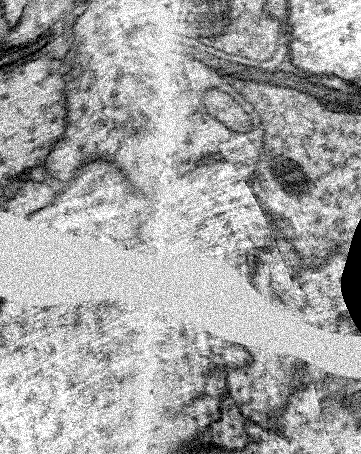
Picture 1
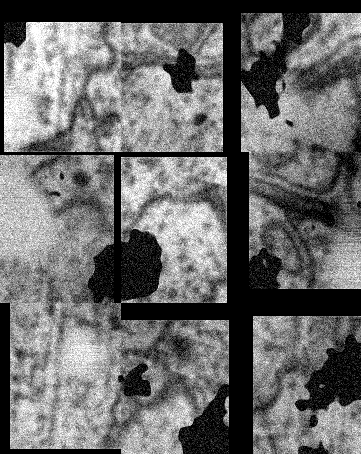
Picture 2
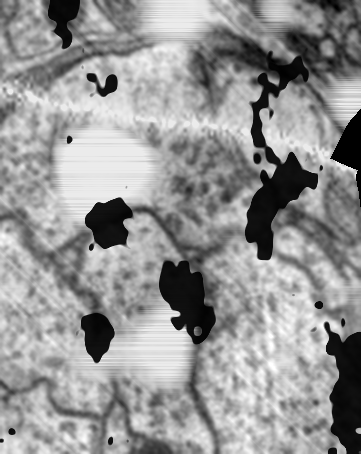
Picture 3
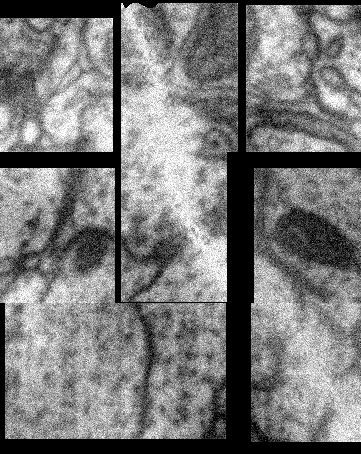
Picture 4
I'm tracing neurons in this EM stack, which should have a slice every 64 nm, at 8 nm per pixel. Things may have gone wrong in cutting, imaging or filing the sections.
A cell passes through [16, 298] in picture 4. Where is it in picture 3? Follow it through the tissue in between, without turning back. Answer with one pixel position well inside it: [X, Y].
[290, 242]

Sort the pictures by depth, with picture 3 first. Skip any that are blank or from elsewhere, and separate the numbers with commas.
3, 2, 1, 4

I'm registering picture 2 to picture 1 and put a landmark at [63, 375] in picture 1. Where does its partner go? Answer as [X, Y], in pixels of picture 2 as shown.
[59, 331]

